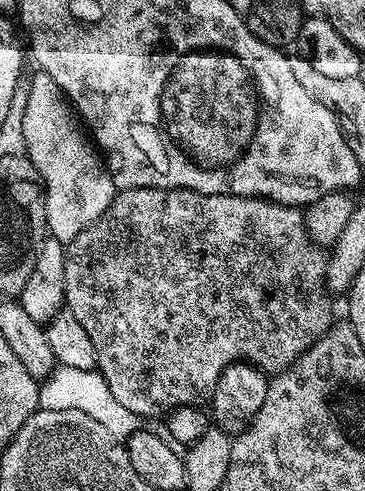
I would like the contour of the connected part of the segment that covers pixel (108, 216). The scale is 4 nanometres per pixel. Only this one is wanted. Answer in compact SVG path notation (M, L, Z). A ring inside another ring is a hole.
M137 187L118 191L100 218L76 233L71 243L65 244L65 248L66 307L72 317L84 325L88 337L92 337L92 345L96 345L96 369L104 381L108 381L112 397L116 397L120 405L132 409L135 417L166 417L178 407L205 404L214 394L220 373L224 373L224 369L233 363L250 363L270 377L279 371L287 371L336 322L334 307L330 304L332 295L326 285L327 252L310 239L305 214L297 207L289 207L287 203L273 203L271 199L260 199L252 195L201 195L175 187Z

